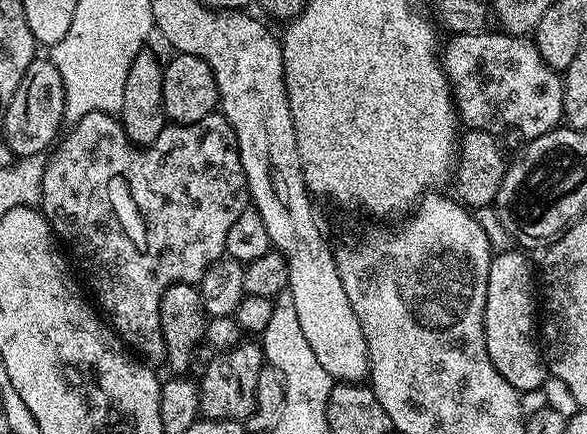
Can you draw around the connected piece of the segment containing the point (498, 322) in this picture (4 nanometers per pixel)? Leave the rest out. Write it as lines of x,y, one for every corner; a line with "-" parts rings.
519,248
496,253
489,264
485,300
485,340
493,368
520,392
538,390
549,377
541,330
537,325
537,270

